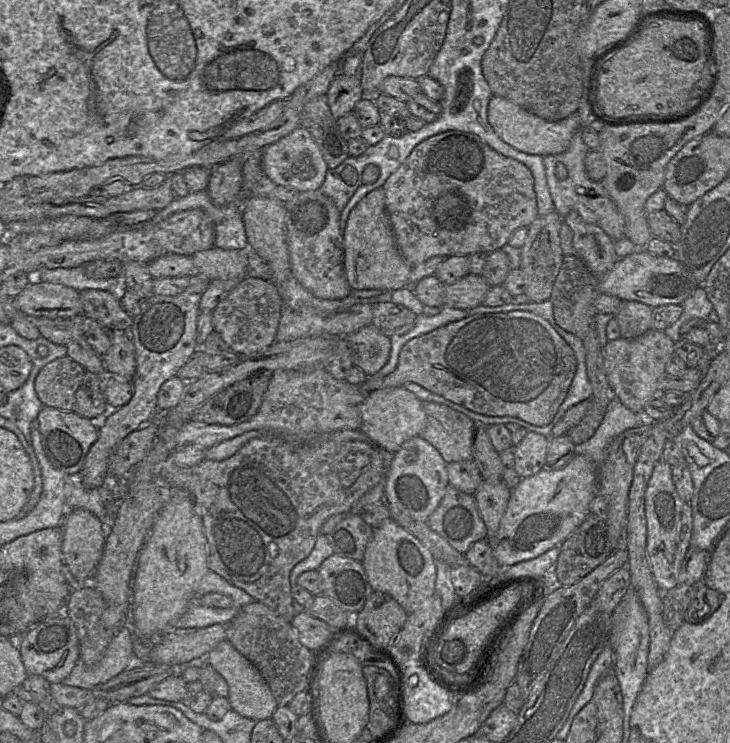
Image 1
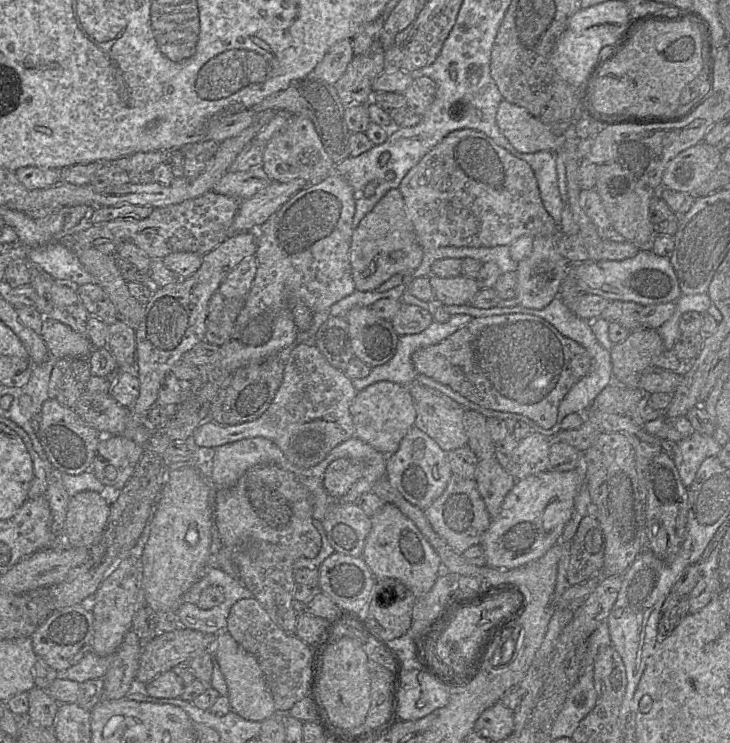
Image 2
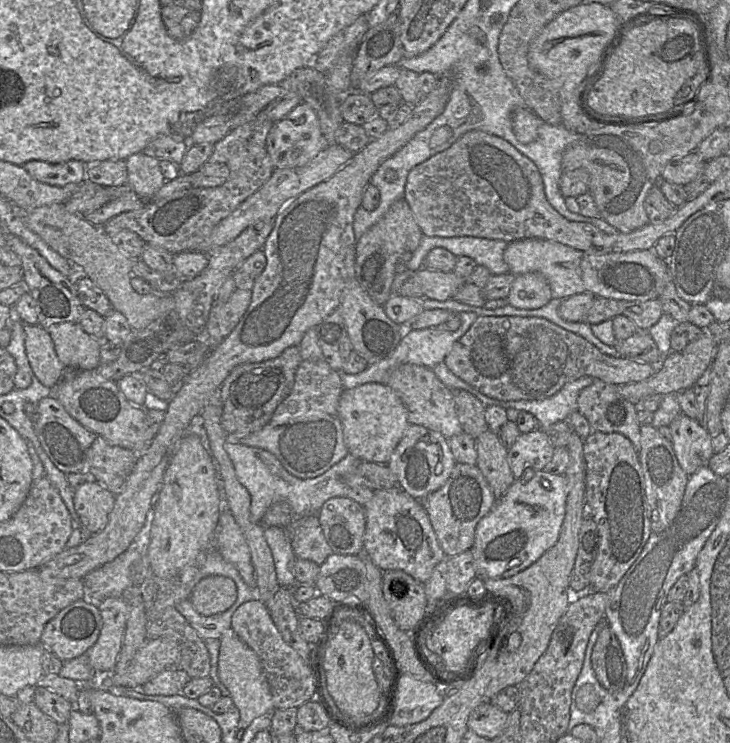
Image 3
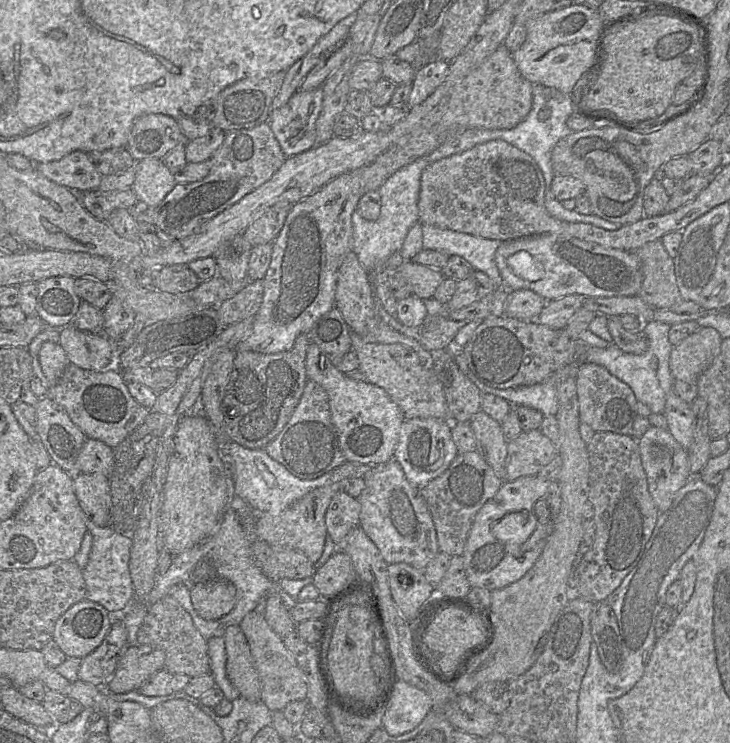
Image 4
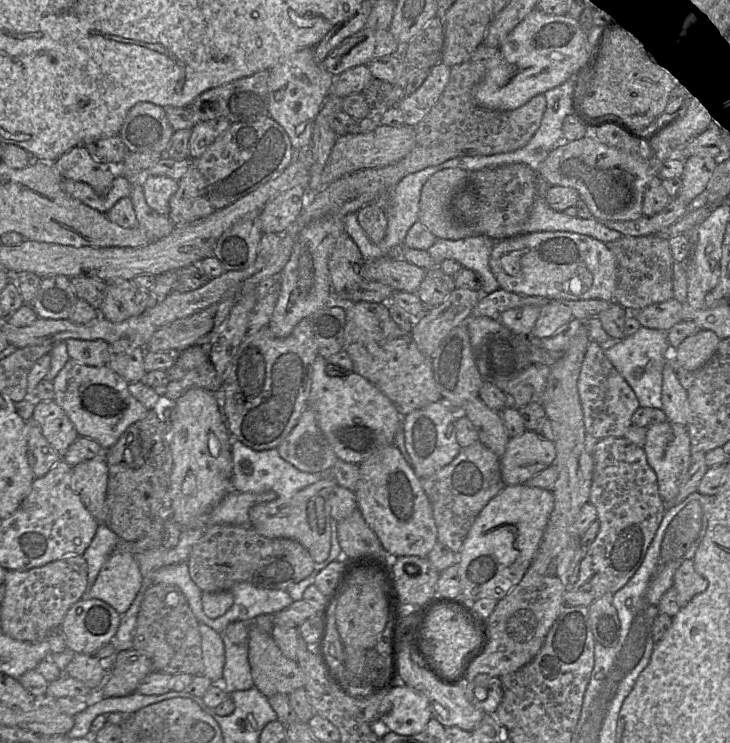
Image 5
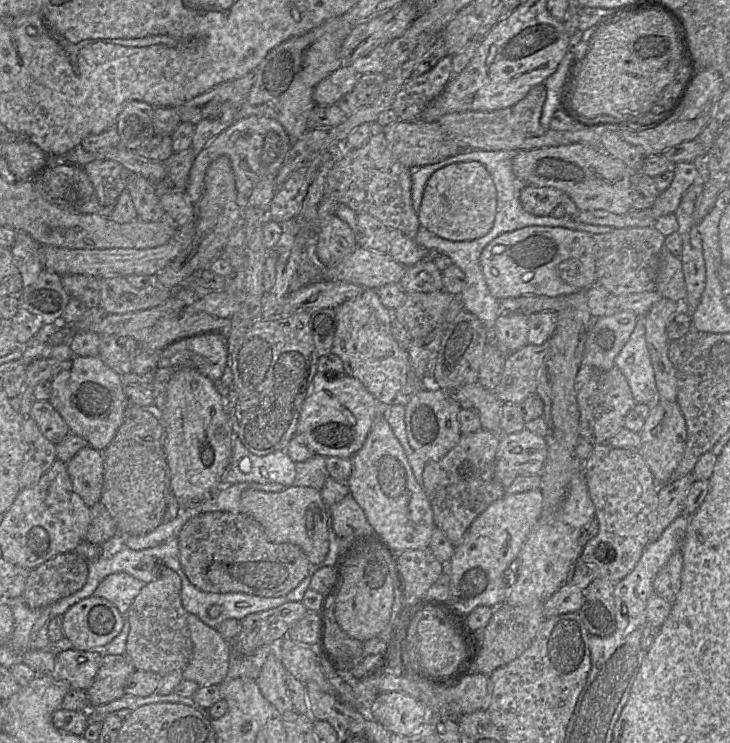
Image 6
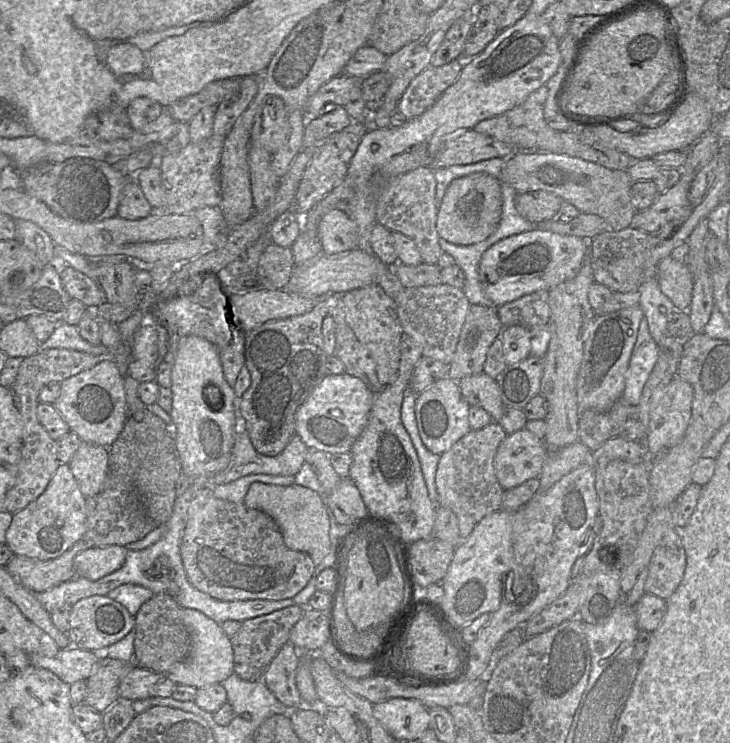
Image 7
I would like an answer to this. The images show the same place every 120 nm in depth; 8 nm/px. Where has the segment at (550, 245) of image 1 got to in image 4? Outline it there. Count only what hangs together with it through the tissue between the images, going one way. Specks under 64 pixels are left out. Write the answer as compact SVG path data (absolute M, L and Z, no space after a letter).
M529 289L509 291L504 315L518 320L537 320L547 304L542 296Z

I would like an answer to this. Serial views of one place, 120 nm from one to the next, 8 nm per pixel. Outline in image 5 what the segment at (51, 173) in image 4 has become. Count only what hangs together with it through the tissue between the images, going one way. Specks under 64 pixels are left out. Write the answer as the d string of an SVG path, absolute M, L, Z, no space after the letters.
M82 145L71 148L53 165L62 179L86 183L99 196L107 195L119 174L116 167L96 162Z

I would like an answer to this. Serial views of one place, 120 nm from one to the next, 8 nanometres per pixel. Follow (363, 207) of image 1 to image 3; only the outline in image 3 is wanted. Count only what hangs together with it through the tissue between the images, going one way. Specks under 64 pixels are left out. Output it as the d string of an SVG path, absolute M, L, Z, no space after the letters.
M405 198L394 202L387 213L356 242L355 279L377 304L383 306L392 295L395 264L406 253L414 252L422 232Z

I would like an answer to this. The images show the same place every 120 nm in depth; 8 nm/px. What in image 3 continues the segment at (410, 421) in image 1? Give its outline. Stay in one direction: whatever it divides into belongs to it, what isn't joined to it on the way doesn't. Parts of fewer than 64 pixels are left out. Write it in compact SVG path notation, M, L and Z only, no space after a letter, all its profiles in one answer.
M370 382L344 389L338 405L348 452L359 460L388 464L397 444L409 426L407 409L387 384Z

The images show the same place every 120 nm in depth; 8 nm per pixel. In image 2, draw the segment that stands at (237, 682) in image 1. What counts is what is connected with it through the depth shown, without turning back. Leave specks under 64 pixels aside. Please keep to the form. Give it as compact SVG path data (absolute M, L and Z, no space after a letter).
M227 630L216 635L214 646L210 649L214 654L228 688L231 710L246 720L263 722L277 710L265 675L257 659L244 650Z

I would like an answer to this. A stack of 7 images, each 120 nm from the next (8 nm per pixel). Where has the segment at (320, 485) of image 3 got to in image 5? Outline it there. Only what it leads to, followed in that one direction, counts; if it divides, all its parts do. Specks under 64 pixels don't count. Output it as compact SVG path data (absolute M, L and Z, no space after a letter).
M231 437L232 481L231 488L238 492L262 493L272 490L278 497L291 497L299 490L321 480L321 473L307 473L285 461L277 448L255 451Z

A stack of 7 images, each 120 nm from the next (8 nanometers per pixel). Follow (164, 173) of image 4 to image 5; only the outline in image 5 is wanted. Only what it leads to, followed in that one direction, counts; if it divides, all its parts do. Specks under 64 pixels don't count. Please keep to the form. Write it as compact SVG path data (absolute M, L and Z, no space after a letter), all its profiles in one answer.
M165 176L141 177L139 180L149 207L155 212L168 217L169 201L178 189L178 182Z

